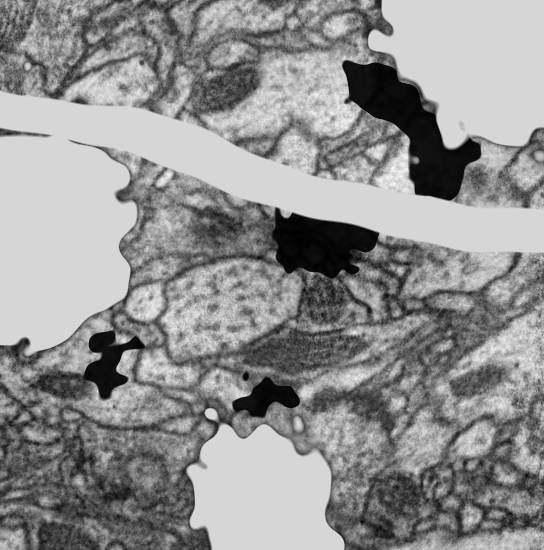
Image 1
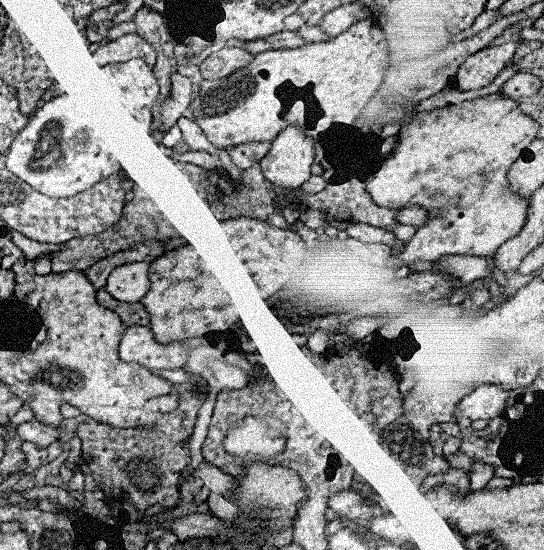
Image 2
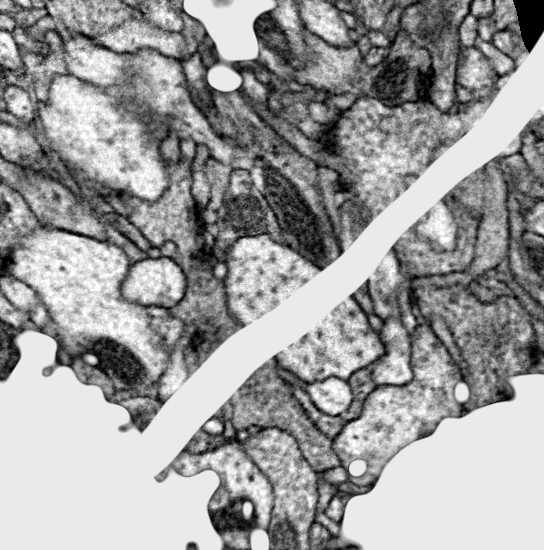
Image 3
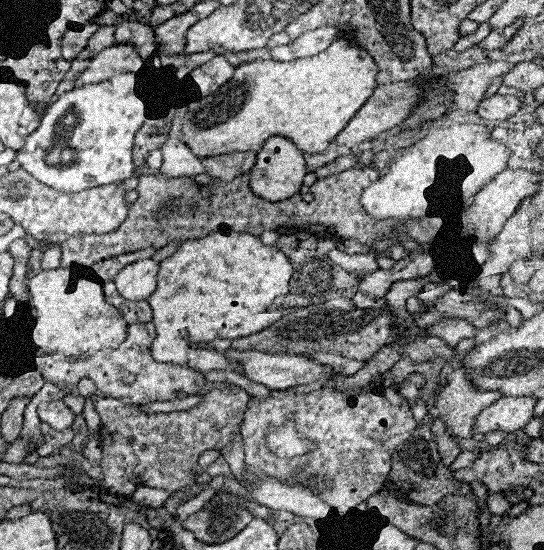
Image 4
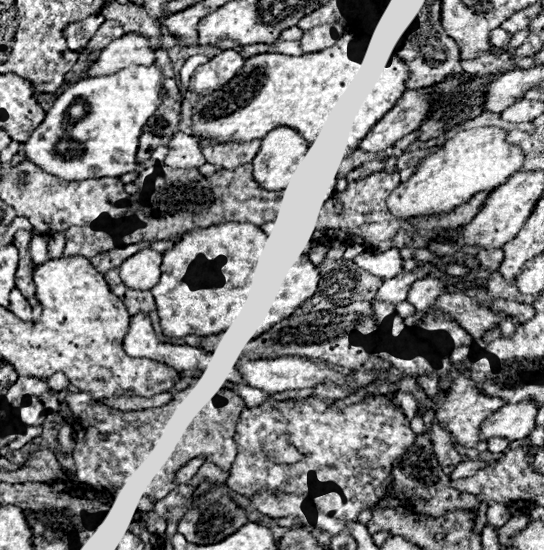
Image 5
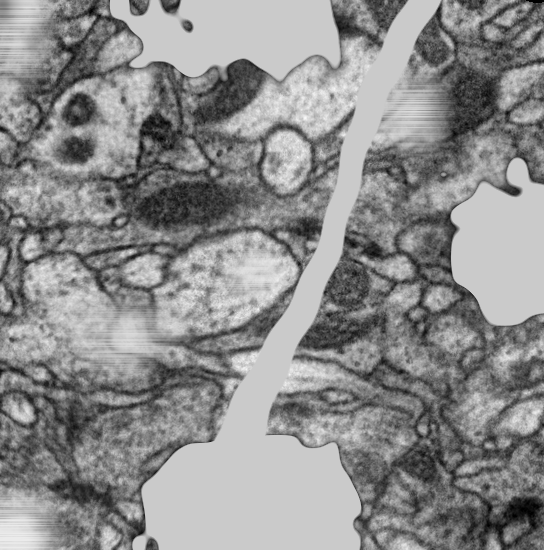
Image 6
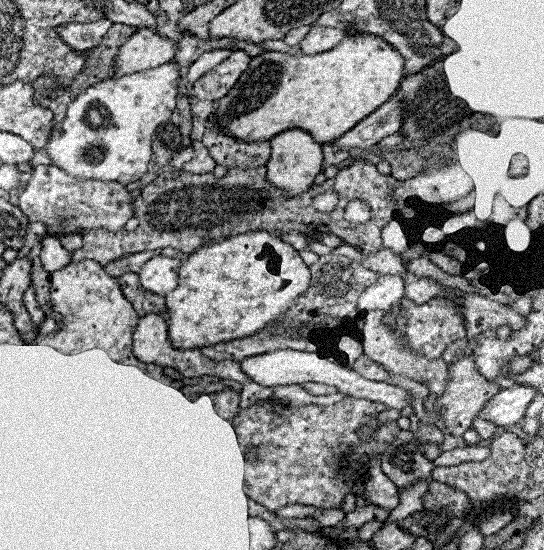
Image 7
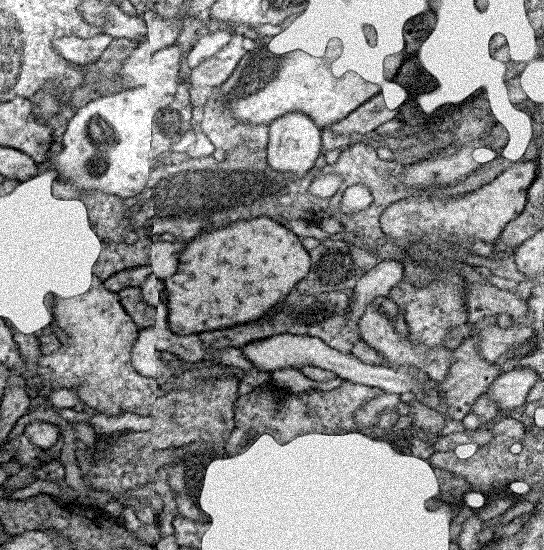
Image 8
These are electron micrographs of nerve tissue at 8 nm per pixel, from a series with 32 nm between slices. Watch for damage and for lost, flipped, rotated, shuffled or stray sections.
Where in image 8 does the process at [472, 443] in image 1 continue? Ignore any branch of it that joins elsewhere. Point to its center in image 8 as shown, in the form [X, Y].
[509, 391]

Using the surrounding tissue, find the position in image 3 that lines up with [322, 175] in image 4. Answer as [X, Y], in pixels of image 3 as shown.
[144, 242]

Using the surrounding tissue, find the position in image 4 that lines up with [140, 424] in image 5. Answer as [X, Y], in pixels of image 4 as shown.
[164, 428]

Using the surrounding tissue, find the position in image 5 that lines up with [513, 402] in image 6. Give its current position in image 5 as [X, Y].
[507, 402]

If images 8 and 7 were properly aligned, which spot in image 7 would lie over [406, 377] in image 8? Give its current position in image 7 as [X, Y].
[407, 392]

